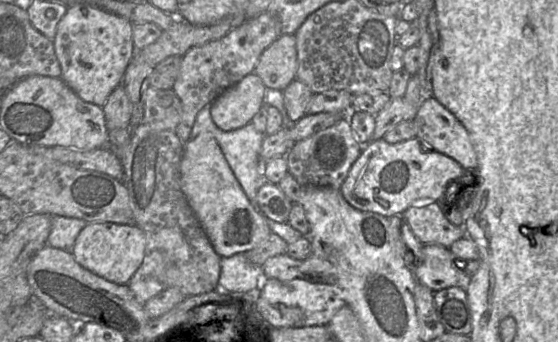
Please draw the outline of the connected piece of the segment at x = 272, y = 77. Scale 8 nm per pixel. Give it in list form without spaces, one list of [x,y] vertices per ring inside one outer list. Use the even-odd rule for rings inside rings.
[[[295,34],[281,35],[260,56],[254,73],[266,88],[283,91],[296,79],[298,69]]]

